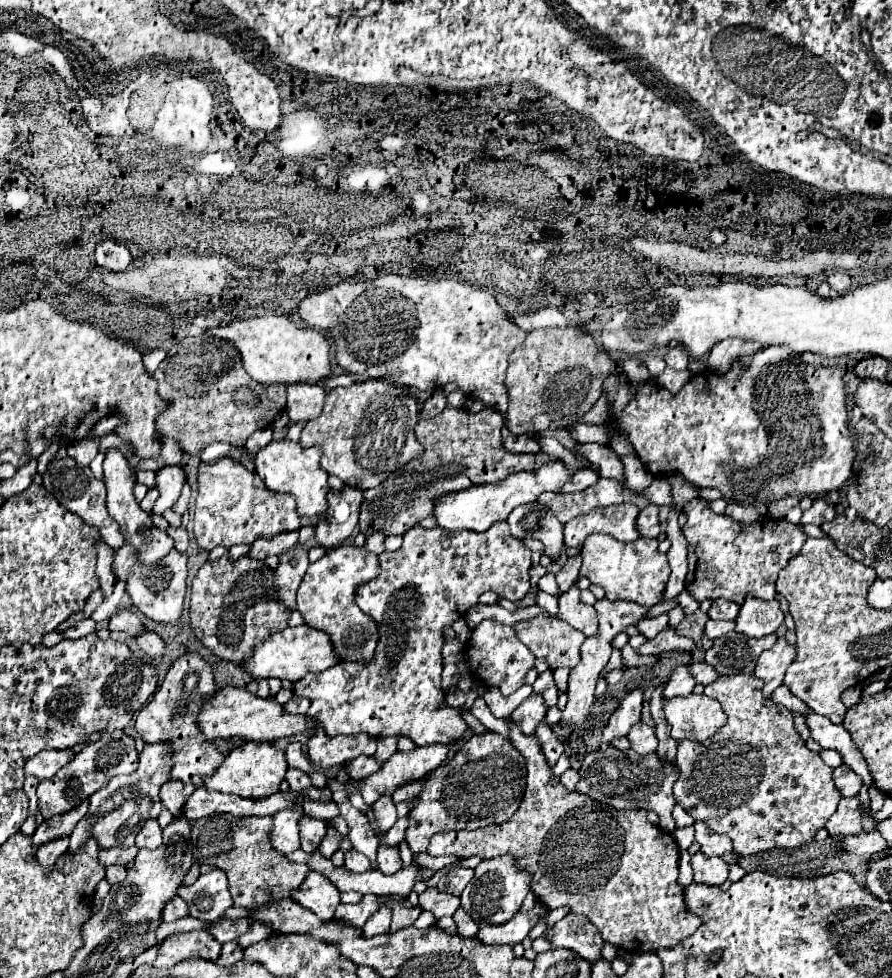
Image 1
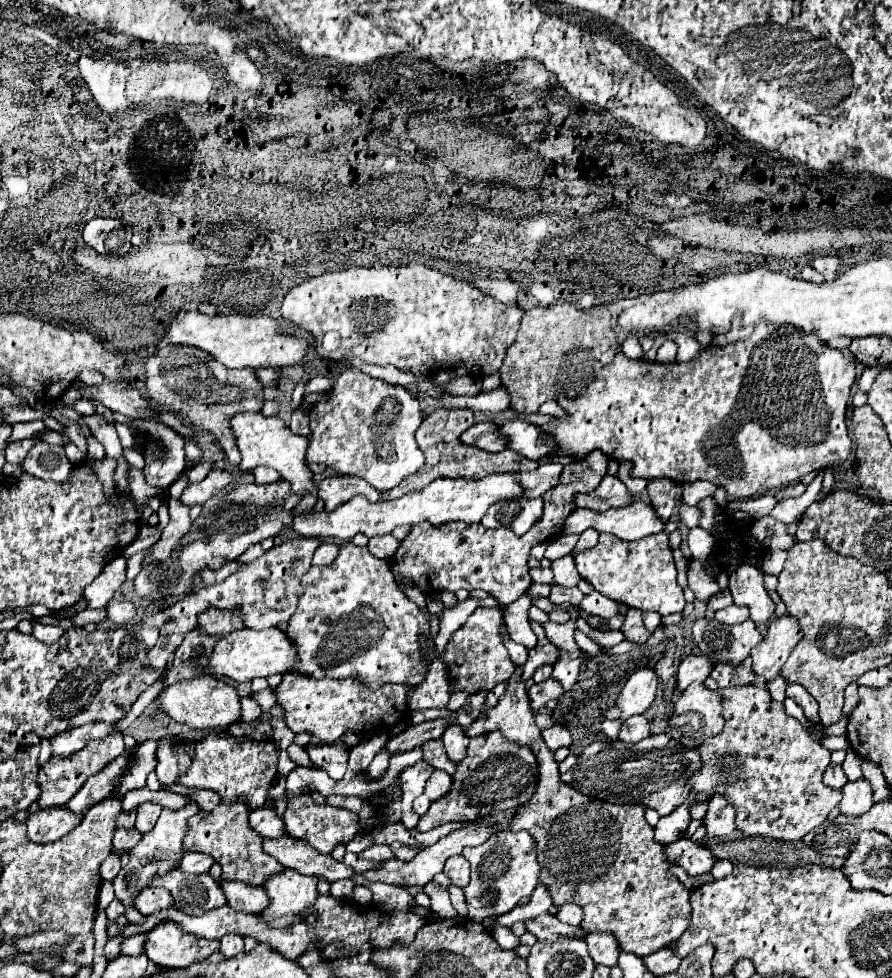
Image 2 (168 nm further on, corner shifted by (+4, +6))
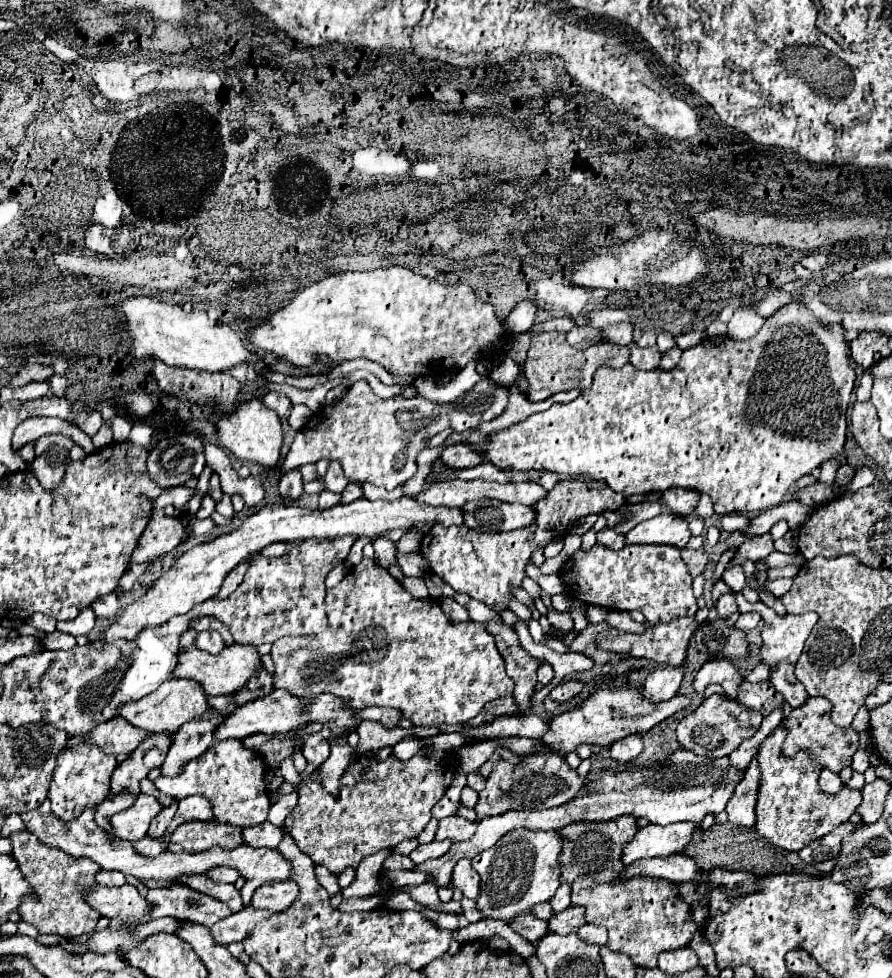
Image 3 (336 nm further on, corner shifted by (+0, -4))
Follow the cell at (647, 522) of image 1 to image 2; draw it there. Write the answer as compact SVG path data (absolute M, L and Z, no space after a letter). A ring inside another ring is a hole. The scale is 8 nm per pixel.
M649 480L647 482L651 506L663 520L669 520L669 516L673 514L673 508L681 502L681 490L683 486L675 484L673 480Z

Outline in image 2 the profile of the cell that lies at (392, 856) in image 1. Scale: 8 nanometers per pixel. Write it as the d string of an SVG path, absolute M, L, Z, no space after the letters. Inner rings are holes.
M393 844L393 848L395 848L395 858L399 858L399 860L411 860L411 858L415 858L417 856L417 848L411 848L411 846L405 846L405 844Z

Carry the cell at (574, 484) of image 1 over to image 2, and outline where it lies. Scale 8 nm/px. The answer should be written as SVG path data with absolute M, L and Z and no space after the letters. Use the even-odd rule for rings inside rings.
M543 462L537 470L533 472L517 472L515 476L519 476L519 482L523 484L523 488L527 488L527 494L523 496L531 496L531 498L539 498L543 496L547 490L555 488L559 482L559 474L561 474L561 464L559 462Z

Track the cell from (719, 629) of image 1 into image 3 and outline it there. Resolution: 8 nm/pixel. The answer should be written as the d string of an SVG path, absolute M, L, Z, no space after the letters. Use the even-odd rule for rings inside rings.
M747 612L747 614L739 614L739 618L737 618L737 622L735 622L735 626L733 628L737 628L737 630L753 630L757 624L759 624L759 620L761 620L761 616L759 614L755 614L755 612Z

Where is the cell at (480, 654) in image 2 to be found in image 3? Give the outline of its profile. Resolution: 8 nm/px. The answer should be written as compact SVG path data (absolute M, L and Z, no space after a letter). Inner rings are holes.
M363 558L357 566L349 568L349 572L345 574L345 578L335 586L329 588L325 594L325 604L327 604L327 616L329 616L329 628L321 634L315 636L287 636L287 638L279 638L273 644L271 650L271 658L275 662L275 688L285 688L291 694L301 694L301 698L315 698L321 692L329 692L341 698L347 698L351 702L351 706L355 706L355 710L361 708L369 708L369 706L389 706L389 708L397 708L403 712L405 718L409 718L415 726L433 726L433 724L461 724L469 718L473 718L475 714L479 714L479 710L497 698L503 698L507 694L513 694L515 682L505 674L505 666L503 666L503 658L495 646L495 638L491 632L487 632L483 622L461 622L455 624L451 622L445 612L439 606L439 600L415 600L411 598L411 594L407 594L401 584L389 574L389 570L381 568L373 558Z

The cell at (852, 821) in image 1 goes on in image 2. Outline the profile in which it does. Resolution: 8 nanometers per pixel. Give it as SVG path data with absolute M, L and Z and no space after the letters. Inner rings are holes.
M859 778L855 782L847 782L843 786L843 800L839 802L841 814L859 816L867 812L873 806L873 790L871 784L865 778Z

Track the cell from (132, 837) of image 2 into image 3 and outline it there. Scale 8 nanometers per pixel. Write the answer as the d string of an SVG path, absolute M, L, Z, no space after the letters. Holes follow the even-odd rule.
M149 836L133 842L133 848L135 848L137 854L149 856L149 858L151 858L151 856L159 856L159 854L163 852L163 844L161 844L159 840L155 840L155 838L149 838Z

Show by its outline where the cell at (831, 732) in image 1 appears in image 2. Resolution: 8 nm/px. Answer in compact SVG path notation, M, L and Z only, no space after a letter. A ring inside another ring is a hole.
M787 682L787 696L789 696L791 700L795 700L795 702L803 708L803 712L805 712L807 718L811 718L813 722L819 720L819 714L817 714L817 702L815 702L815 698L813 698L801 684Z

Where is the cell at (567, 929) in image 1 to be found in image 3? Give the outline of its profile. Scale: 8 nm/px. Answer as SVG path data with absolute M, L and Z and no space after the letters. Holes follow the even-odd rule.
M527 912L527 914L521 914L519 918L515 918L515 922L509 922L509 926L521 934L523 938L527 938L529 942L539 942L547 932L547 922L545 920L539 920L533 912Z

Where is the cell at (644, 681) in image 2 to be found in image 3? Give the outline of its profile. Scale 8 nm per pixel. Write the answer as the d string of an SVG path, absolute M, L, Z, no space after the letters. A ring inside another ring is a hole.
M685 664L677 666L677 668L667 666L667 668L655 670L653 674L647 676L647 680L641 688L643 698L649 702L655 702L655 704L671 700L679 690L679 684L683 680L683 672L685 672Z

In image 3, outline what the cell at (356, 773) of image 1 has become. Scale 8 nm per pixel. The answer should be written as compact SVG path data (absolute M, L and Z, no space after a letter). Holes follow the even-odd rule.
M507 696L507 698L499 698L495 702L487 702L487 706L483 706L483 710L475 718L471 718L463 724L469 728L481 728L481 726L491 724L497 716L513 714L513 712L515 712L515 700L513 700L513 696Z

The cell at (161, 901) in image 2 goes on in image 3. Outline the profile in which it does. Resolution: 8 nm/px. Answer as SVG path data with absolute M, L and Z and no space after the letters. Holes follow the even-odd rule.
M123 884L119 888L97 886L87 894L87 902L91 902L95 910L107 916L111 920L111 926L119 926L129 918L145 916L147 912L151 912L149 902L131 884Z

